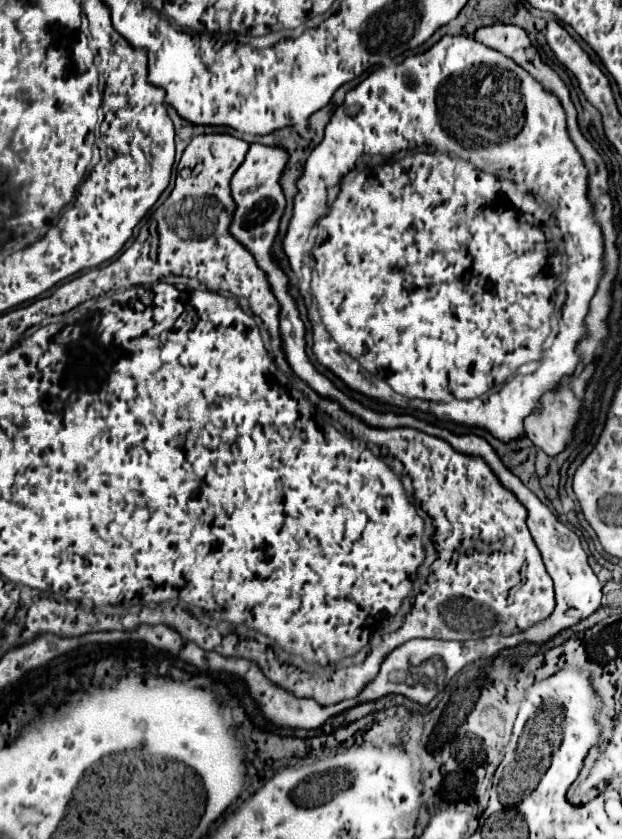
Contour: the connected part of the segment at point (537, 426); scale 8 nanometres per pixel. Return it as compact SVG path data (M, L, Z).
M579 370L575 378L565 380L563 386L557 392L545 394L541 400L543 402L543 410L537 412L537 416L529 416L525 420L525 430L527 430L527 438L539 448L543 450L547 456L557 456L561 454L571 442L573 442L573 430L577 426L577 422L581 420L581 400L585 398L585 390L587 384L591 380L591 370Z

